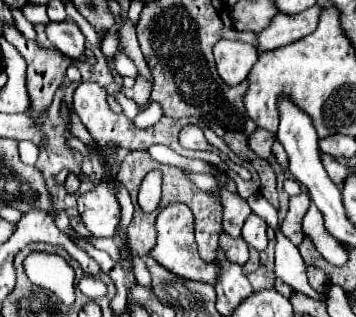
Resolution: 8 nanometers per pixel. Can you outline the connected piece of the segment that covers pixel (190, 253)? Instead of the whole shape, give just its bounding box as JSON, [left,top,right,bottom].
[150,203,218,283]

